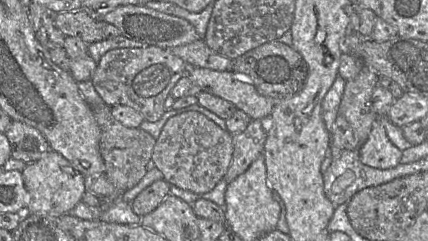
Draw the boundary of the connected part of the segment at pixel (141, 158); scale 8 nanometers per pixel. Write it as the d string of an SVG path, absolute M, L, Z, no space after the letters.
M103 103L91 107L100 130L99 151L104 162L104 175L121 194L131 189L147 173L146 165L152 157L156 139L141 128L128 128L116 120L112 107Z

